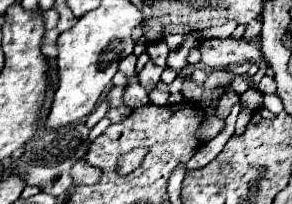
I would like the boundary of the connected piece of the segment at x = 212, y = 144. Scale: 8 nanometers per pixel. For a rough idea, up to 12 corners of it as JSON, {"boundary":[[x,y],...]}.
{"boundary":[[242,104],[228,115],[228,125],[218,137],[200,145],[186,163],[186,173],[206,167],[220,155],[234,133]]}

